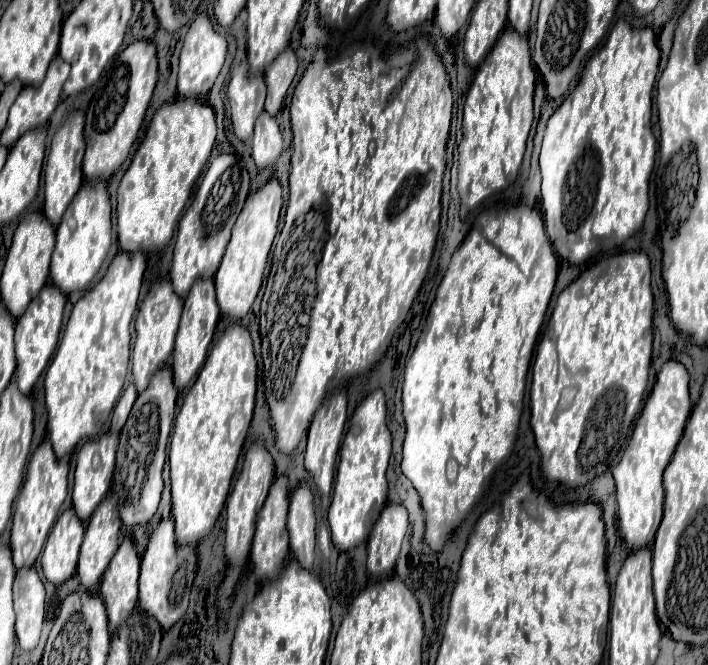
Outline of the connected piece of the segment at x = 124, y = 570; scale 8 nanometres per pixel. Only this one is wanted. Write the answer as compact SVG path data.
M124 539L100 583L100 593L106 605L112 631L124 625L124 621L132 615L136 607L138 575L140 575L140 557L132 541Z

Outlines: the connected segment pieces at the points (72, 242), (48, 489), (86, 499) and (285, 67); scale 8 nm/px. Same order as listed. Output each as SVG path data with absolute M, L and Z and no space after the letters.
M86 181L72 205L66 209L62 223L56 229L56 249L50 265L50 279L62 293L86 289L100 271L112 243L112 213L106 191L106 181Z
M48 439L42 441L42 445L34 451L24 485L14 501L14 517L12 517L12 537L10 537L10 547L12 547L12 557L14 565L18 569L22 567L32 567L36 557L40 555L48 533L58 517L60 505L64 503L68 495L68 459L56 459L52 445Z
M104 433L102 437L88 441L80 451L78 451L78 463L76 463L76 473L74 473L74 511L82 521L88 521L98 503L106 497L110 483L112 483L112 473L114 473L114 463L116 463L116 447L118 447L118 435L116 433Z
M290 47L284 53L280 53L280 57L276 57L276 61L266 69L266 85L268 85L266 111L268 113L276 115L282 109L286 91L290 89L296 71L298 71L298 63Z

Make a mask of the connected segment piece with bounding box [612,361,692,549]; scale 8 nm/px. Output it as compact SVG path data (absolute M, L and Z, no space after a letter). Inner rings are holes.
M678 361L664 363L658 373L658 381L636 421L628 449L622 461L612 469L616 481L616 501L618 501L618 527L630 549L642 549L654 543L656 529L662 521L664 487L662 473L670 463L670 457L684 433L684 425L690 417L690 393L688 393L688 371Z

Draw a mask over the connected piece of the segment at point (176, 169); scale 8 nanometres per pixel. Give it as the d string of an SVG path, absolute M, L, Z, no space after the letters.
M200 99L164 103L118 187L118 243L126 253L156 251L170 243L180 213L210 157L216 139L214 109Z

